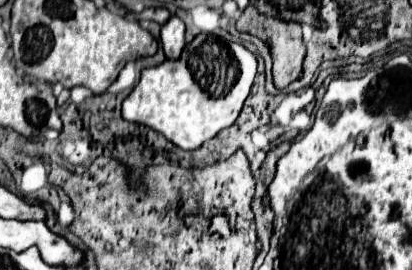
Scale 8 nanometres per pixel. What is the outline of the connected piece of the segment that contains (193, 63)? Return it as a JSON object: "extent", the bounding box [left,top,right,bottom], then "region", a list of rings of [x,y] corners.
{"extent":[122,35,256,151],"region":[[[198,35],[194,37],[192,43],[184,47],[182,57],[178,61],[164,61],[162,65],[142,69],[138,85],[122,101],[122,117],[126,121],[154,129],[156,133],[164,135],[170,143],[174,143],[184,151],[194,151],[236,121],[254,83],[254,75],[256,75],[256,57],[244,45],[224,41],[216,35]]]}

